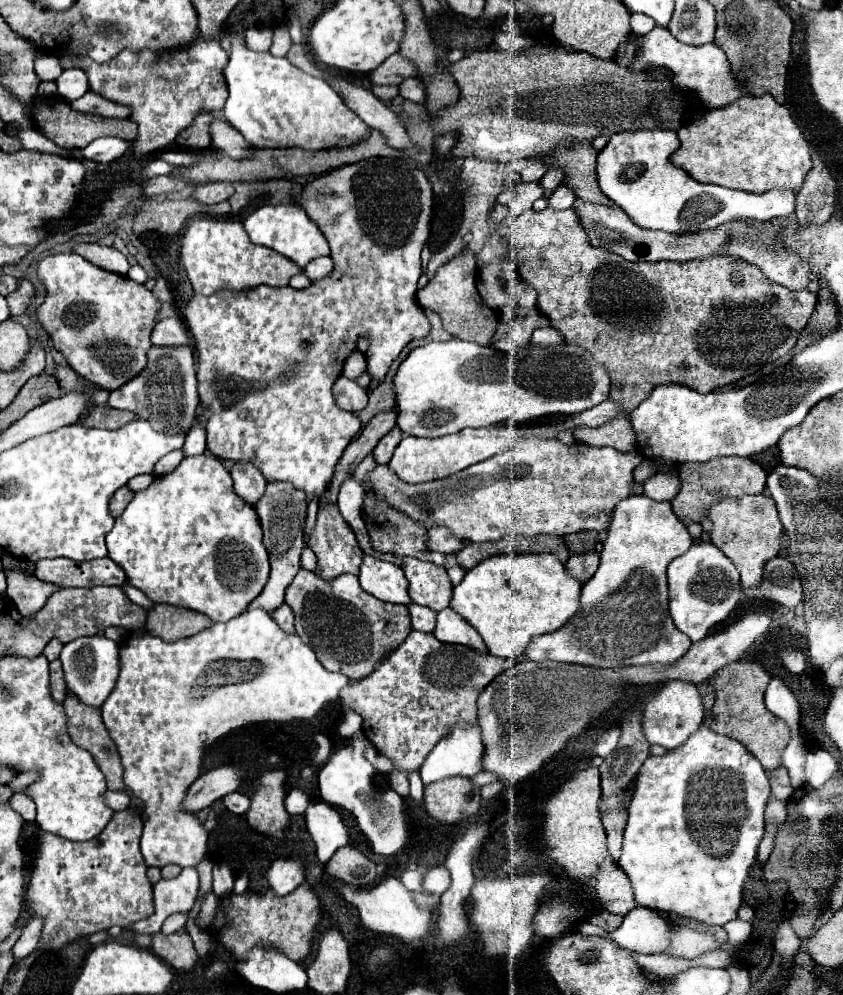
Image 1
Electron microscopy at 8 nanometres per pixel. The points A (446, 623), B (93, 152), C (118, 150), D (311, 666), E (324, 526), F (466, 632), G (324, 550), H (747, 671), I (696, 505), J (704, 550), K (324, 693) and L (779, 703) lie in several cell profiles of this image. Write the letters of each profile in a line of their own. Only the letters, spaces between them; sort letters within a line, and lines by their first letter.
A F
B C
D K
E G
H
I
J
L

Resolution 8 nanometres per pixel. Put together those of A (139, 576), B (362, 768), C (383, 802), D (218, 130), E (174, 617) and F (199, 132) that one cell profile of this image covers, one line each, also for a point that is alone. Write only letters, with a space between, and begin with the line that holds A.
A
B C
D
E
F

